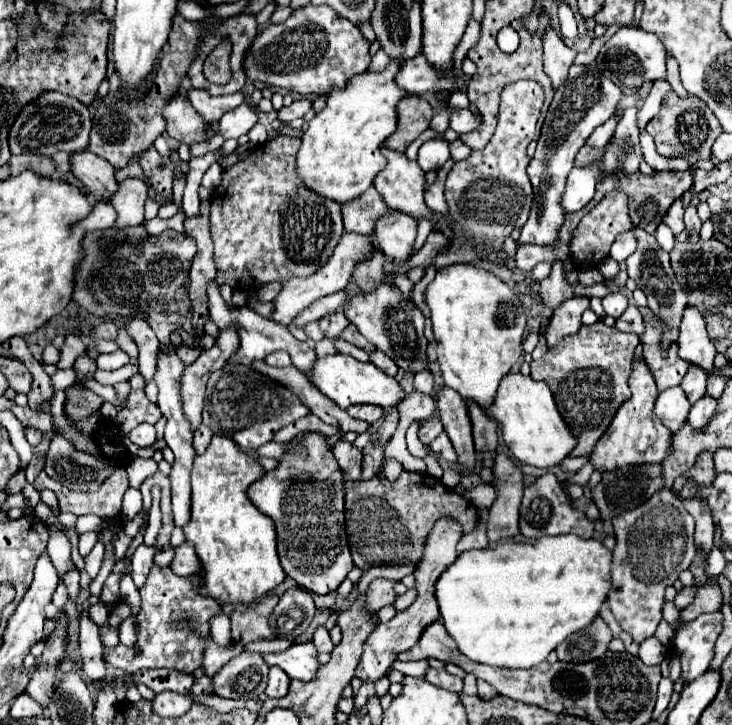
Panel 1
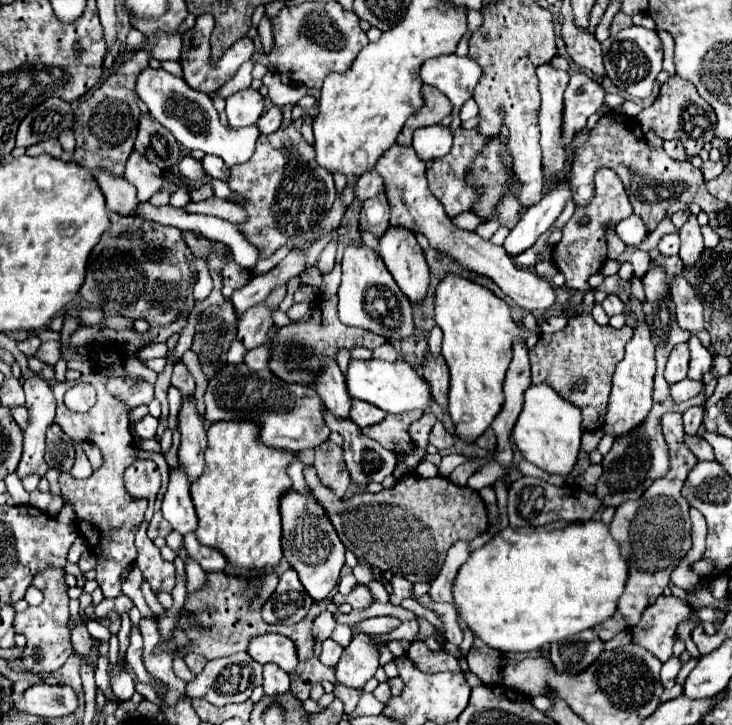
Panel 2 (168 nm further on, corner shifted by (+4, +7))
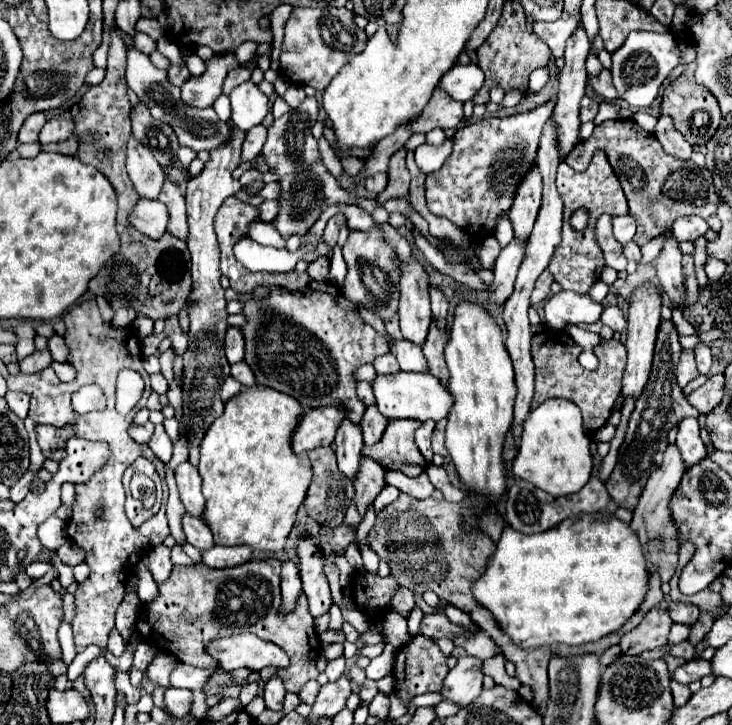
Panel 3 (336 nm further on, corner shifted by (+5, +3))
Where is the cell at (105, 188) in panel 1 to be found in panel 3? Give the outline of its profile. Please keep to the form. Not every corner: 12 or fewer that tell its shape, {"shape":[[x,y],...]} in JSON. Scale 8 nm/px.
{"shape":[[140,199],[132,225],[160,239],[168,225],[166,205]]}

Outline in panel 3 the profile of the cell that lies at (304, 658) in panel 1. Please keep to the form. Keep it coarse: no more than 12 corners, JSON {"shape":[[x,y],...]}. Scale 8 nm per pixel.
{"shape":[[252,635],[204,645],[220,669],[286,667],[286,653]]}

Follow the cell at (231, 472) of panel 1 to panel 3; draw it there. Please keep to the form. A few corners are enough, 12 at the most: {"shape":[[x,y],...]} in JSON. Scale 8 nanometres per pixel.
{"shape":[[244,387],[200,445],[216,545],[280,551],[310,479],[304,409]]}

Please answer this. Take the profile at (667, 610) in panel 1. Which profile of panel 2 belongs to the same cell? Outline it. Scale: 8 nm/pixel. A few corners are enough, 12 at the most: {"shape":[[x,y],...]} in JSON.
{"shape":[[690,616],[678,624],[676,637],[697,660],[701,655],[691,638],[699,623]]}

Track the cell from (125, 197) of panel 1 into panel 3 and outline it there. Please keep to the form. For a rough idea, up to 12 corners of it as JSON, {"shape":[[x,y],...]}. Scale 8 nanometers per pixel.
{"shape":[[128,141],[128,175],[136,191],[156,199],[164,171],[156,157]]}

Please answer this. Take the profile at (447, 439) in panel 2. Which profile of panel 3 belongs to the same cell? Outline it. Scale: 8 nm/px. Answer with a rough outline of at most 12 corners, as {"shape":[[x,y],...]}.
{"shape":[[446,419],[436,423],[432,449],[442,457],[448,455],[444,447]]}

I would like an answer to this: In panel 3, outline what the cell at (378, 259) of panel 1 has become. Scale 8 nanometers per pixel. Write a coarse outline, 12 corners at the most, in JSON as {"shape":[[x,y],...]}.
{"shape":[[406,149],[390,157],[388,187],[380,201],[408,193],[410,171],[406,169]]}

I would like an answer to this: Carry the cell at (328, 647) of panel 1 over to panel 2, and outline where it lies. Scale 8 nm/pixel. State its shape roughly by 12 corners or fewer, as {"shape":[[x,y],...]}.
{"shape":[[333,639],[323,641],[321,659],[325,665],[337,665],[343,647]]}

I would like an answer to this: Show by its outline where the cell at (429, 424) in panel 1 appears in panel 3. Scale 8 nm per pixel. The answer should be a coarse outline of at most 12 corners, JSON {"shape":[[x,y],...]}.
{"shape":[[432,421],[422,423],[416,429],[416,445],[424,459],[432,461],[430,435]]}

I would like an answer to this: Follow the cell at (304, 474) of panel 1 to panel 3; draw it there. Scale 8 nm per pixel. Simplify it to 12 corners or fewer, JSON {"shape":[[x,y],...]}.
{"shape":[[300,541],[298,567],[310,613],[324,615],[332,605],[318,547]]}

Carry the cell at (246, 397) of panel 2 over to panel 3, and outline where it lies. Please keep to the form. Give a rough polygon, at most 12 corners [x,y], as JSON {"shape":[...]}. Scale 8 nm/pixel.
{"shape":[[310,409],[294,433],[294,453],[332,445],[346,411]]}

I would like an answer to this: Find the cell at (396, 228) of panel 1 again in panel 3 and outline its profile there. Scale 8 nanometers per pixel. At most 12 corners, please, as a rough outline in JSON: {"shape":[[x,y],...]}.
{"shape":[[402,261],[400,331],[422,347],[432,321],[428,275]]}

